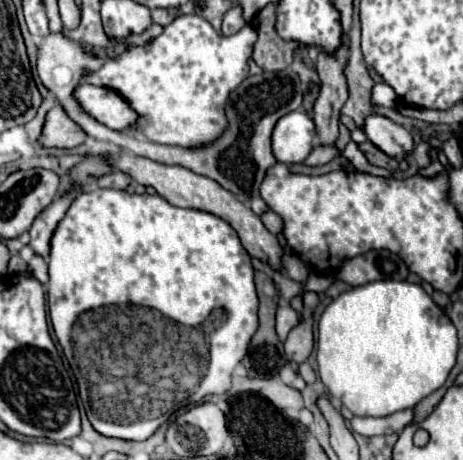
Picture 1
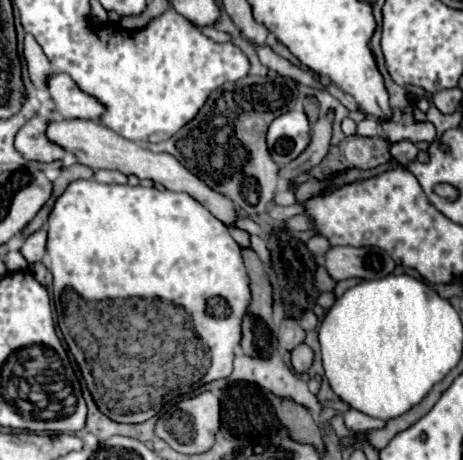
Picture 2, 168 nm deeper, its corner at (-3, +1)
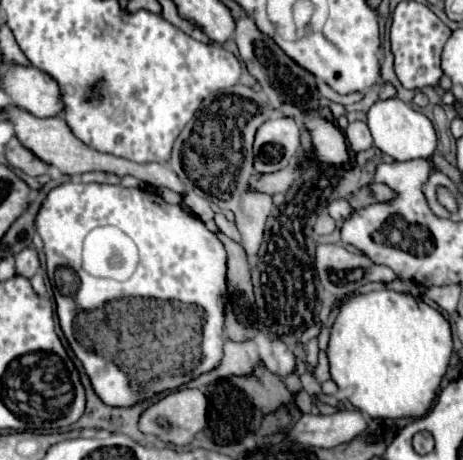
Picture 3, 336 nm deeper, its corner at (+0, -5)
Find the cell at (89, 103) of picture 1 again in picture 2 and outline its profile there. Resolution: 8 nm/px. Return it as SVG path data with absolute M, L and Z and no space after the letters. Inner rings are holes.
M54 72L48 76L48 92L50 98L54 102L54 114L62 116L62 118L80 118L80 120L96 120L102 116L104 106L80 92L80 88L76 88L74 80L68 74L62 72Z

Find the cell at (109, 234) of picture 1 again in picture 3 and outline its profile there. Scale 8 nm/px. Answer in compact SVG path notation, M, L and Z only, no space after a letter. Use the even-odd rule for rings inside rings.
M67 182L49 192L35 224L45 244L47 272L65 338L69 342L71 338L77 340L87 352L105 356L129 374L135 396L127 396L121 402L105 402L107 406L129 408L155 394L175 392L221 364L227 252L221 240L185 206L167 204L159 194L141 188ZM101 226L119 228L131 240L131 246L113 246L113 238L105 238L103 246L109 250L103 252L103 278L95 278L83 270L83 242L91 230ZM69 284L75 286L71 296ZM117 298L121 298L121 308L109 304L109 300ZM157 298L179 302L157 302ZM153 302L157 302L157 308L153 308ZM185 302L195 304L191 306L191 318ZM85 320L91 322L87 334ZM143 386L145 394L141 396Z

